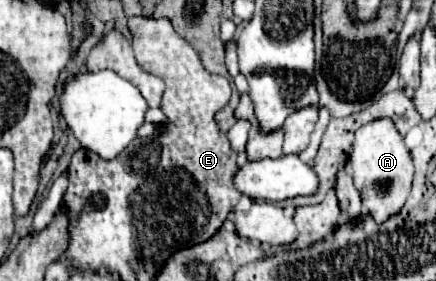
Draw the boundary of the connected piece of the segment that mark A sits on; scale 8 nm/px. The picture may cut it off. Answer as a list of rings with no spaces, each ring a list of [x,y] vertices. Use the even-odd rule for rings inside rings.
[[[375,118],[359,126],[351,146],[349,164],[355,186],[363,198],[363,214],[371,214],[375,220],[387,220],[387,216],[393,216],[403,208],[413,180],[413,160],[391,118]]]

